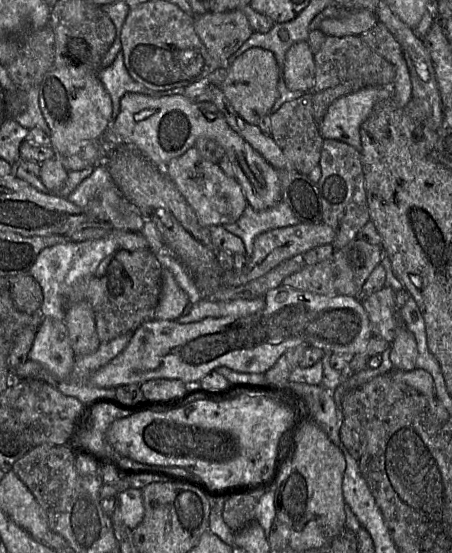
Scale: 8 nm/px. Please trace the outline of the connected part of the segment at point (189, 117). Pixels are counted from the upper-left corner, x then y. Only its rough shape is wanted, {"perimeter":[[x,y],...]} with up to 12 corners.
{"perimeter":[[126,93],[111,130],[65,170],[133,148],[163,167],[217,142],[248,205],[282,200],[277,170],[210,101]]}

